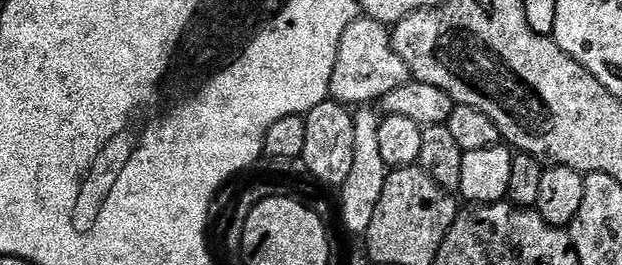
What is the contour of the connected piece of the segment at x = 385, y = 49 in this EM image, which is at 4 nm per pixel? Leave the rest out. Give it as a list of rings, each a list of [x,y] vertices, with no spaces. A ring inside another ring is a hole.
[[[368,17],[360,18],[354,23],[352,20],[341,34],[339,53],[329,82],[330,96],[336,102],[353,109],[373,105],[369,103],[383,98],[384,95],[392,96],[411,79],[404,57],[393,48],[393,39],[389,36],[390,28]]]

